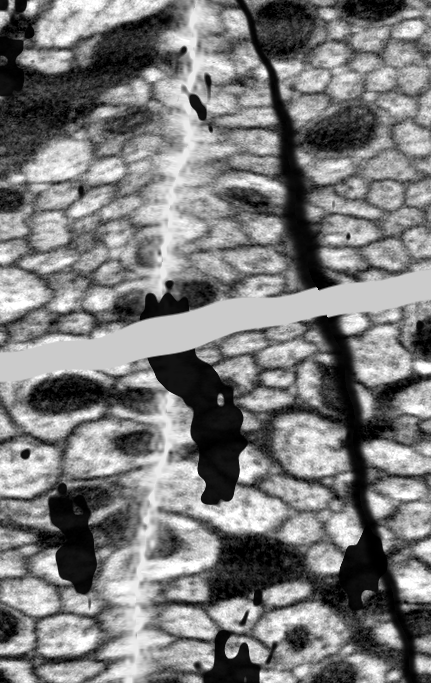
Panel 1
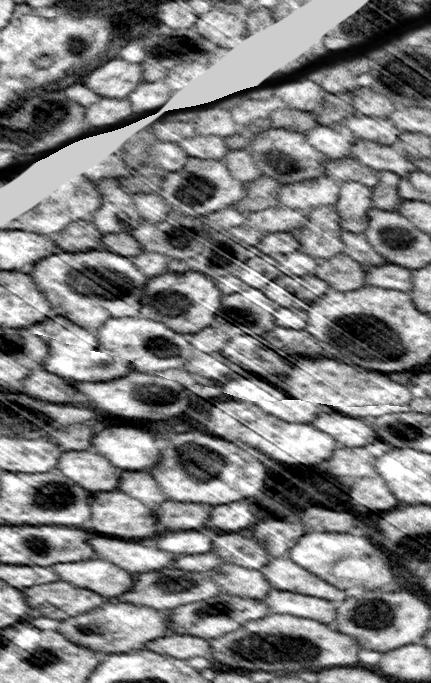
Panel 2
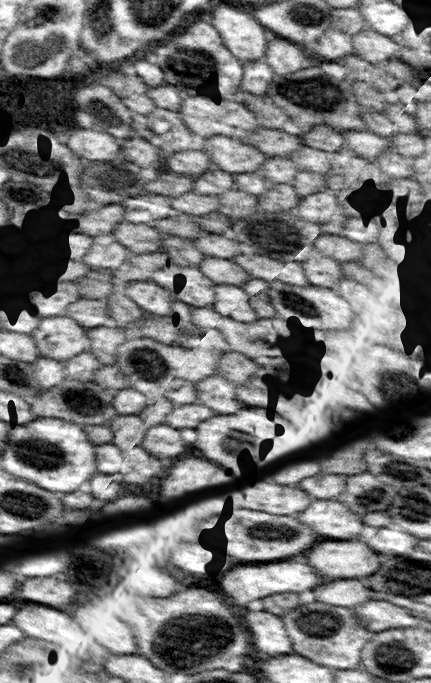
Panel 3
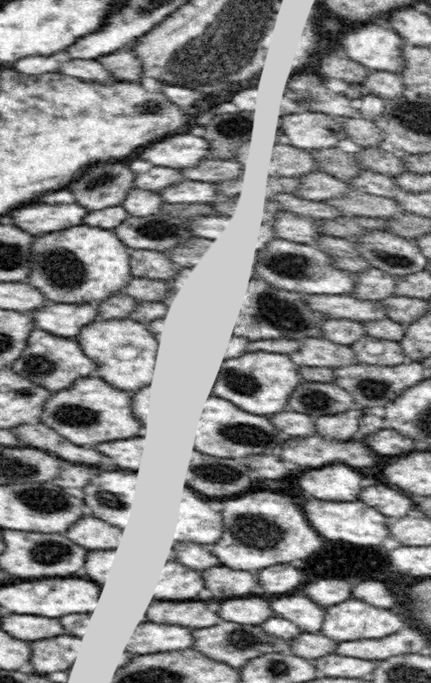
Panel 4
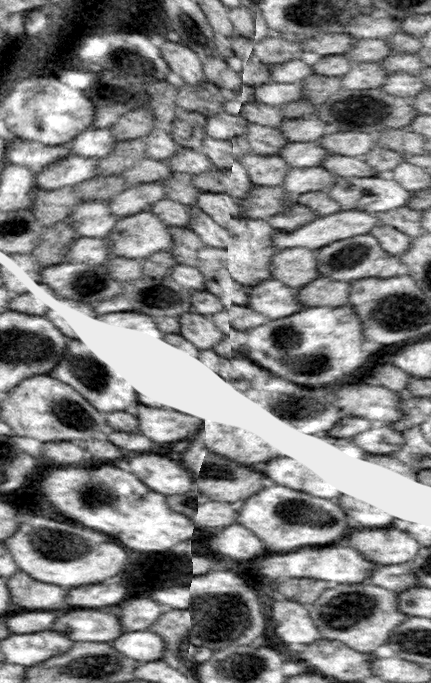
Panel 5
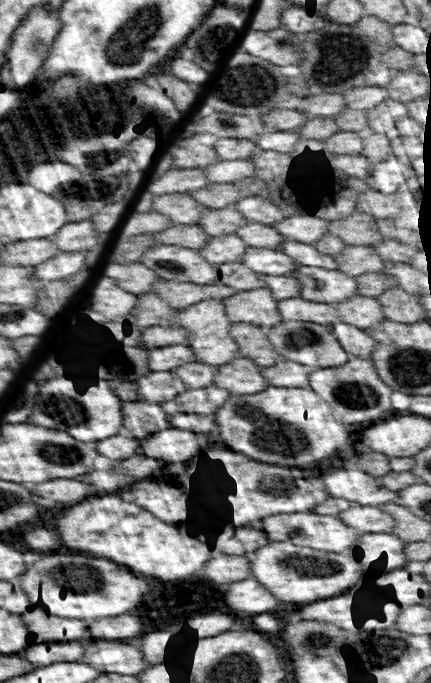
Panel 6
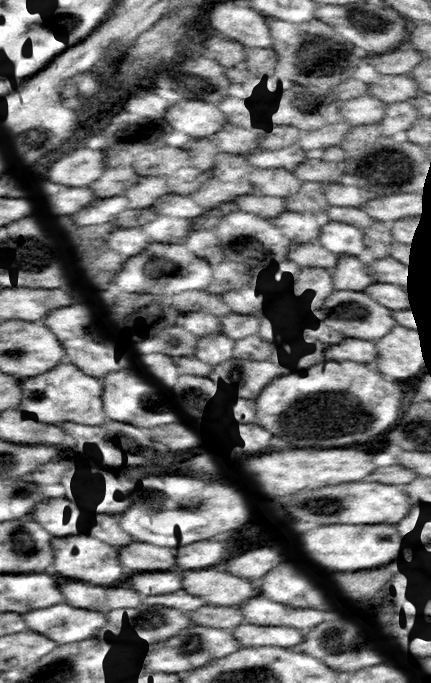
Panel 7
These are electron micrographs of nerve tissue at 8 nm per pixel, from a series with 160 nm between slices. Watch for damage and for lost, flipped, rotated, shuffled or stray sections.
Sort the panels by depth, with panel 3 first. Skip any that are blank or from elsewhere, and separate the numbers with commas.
3, 5, 6, 1, 2, 7, 4

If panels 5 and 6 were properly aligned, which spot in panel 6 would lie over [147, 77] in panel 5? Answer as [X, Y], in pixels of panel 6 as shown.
[90, 168]

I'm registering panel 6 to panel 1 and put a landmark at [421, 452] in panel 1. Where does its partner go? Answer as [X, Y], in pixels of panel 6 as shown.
[412, 487]

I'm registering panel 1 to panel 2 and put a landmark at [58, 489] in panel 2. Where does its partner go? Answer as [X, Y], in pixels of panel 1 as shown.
[27, 621]

